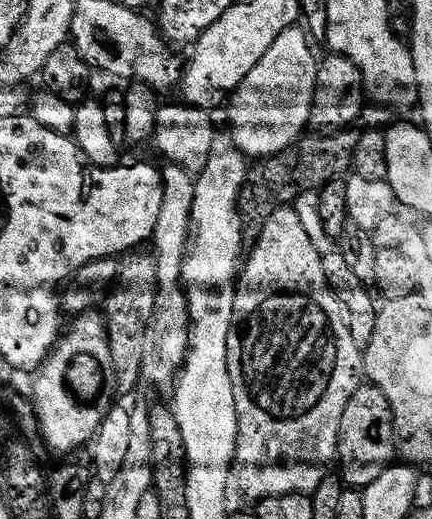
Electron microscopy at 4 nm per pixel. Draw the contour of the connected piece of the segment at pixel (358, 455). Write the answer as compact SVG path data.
M361 382L354 393L350 393L350 401L346 401L346 409L342 409L342 417L338 421L336 459L340 463L339 478L349 488L362 489L370 485L370 481L374 481L374 477L378 477L378 473L389 466L397 455L396 430L390 405L380 389L370 382Z

